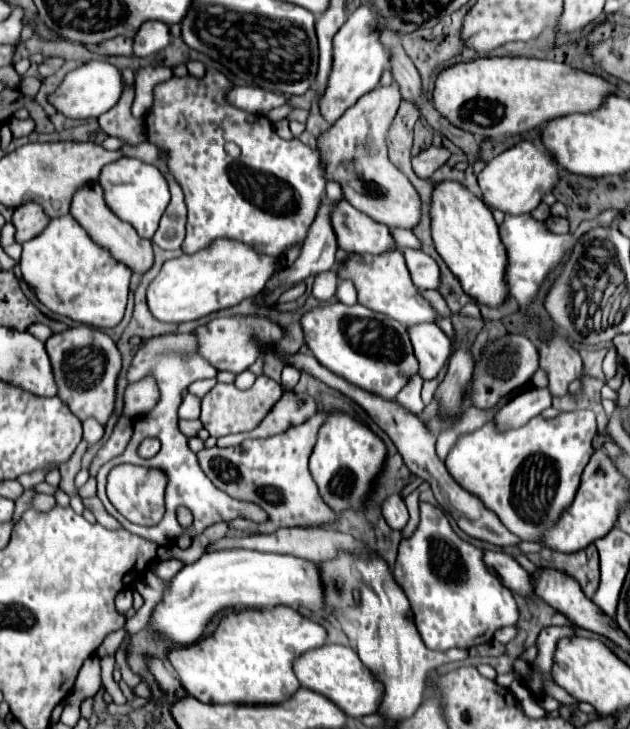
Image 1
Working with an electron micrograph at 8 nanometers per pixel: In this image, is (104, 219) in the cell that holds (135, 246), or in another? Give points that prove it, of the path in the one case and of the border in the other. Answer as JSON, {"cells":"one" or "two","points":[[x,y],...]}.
{"cells":"one","points":[[124,246]]}

